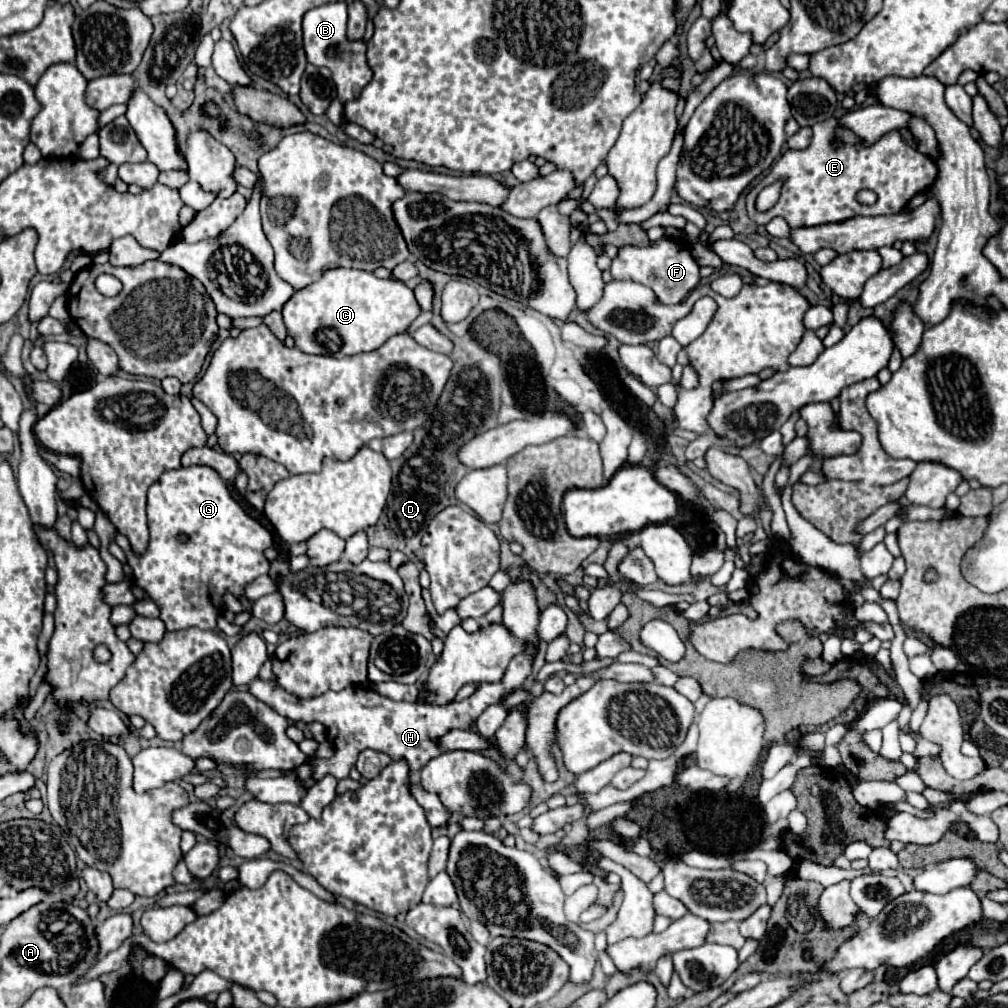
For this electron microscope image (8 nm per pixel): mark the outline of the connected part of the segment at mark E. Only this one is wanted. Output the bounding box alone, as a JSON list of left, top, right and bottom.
[746,118,938,228]

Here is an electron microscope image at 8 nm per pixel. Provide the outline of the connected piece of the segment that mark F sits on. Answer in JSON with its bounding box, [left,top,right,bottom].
[610,238,700,302]

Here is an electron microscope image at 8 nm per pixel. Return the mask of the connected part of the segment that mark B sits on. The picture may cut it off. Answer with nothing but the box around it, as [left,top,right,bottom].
[302,2,372,102]

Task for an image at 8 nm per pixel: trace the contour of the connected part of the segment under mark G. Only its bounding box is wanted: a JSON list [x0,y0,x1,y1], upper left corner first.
[114,466,272,630]

